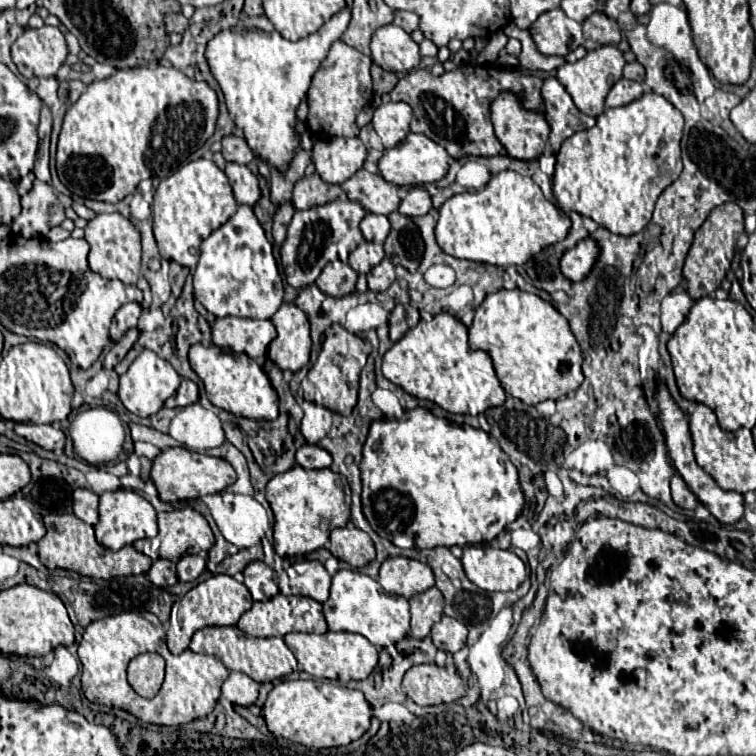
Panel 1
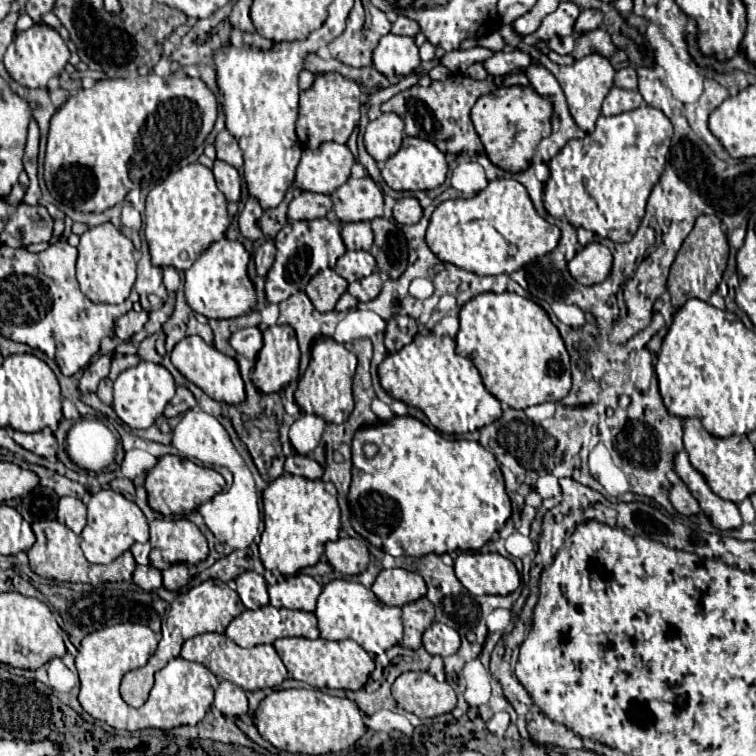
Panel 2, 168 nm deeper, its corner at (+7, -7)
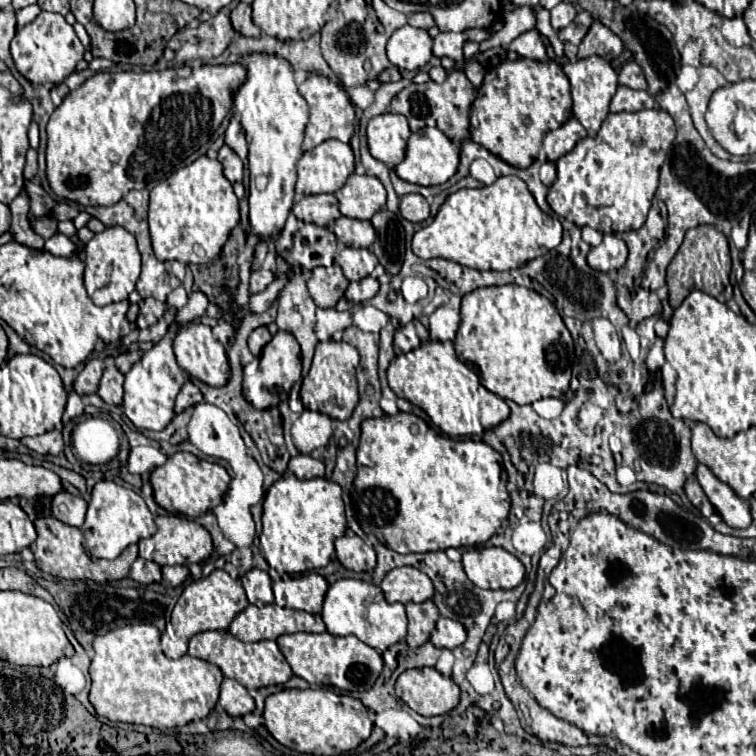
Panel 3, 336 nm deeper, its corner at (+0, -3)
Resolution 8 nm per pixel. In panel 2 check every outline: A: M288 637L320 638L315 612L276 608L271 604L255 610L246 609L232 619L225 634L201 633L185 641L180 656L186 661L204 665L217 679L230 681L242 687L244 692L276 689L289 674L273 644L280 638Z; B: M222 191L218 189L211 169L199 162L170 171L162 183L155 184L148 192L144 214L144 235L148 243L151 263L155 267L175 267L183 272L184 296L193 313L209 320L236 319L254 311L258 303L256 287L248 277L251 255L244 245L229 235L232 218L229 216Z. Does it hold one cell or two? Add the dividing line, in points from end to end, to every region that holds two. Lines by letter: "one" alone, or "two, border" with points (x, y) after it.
A: two, border (224, 634), (243, 647), (251, 647), (262, 643), (272, 644)
B: two, border (228, 235), (210, 242), (183, 272)

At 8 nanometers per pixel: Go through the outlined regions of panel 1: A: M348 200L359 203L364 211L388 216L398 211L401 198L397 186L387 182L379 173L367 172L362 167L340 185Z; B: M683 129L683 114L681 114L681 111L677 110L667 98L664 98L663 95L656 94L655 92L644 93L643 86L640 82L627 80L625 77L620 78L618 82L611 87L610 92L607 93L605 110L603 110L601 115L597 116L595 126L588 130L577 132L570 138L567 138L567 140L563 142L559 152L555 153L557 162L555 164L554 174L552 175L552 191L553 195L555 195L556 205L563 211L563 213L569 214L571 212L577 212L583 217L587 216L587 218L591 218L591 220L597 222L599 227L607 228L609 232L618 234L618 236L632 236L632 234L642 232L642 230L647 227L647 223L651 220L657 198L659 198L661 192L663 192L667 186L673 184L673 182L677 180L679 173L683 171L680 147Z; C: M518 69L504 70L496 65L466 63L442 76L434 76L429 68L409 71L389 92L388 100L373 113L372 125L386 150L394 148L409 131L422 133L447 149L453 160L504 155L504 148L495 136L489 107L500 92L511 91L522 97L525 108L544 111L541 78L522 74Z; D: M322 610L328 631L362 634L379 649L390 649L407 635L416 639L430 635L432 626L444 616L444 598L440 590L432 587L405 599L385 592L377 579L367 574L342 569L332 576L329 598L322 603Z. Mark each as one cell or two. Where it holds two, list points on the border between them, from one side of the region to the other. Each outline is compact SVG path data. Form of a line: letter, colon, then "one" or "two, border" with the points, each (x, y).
A: one
B: two, border (644, 93), (625, 105), (605, 107)
C: two, border (388, 100), (402, 101), (410, 107), (412, 112), (409, 123), (410, 130)
D: two, border (408, 599), (409, 617), (410, 634)

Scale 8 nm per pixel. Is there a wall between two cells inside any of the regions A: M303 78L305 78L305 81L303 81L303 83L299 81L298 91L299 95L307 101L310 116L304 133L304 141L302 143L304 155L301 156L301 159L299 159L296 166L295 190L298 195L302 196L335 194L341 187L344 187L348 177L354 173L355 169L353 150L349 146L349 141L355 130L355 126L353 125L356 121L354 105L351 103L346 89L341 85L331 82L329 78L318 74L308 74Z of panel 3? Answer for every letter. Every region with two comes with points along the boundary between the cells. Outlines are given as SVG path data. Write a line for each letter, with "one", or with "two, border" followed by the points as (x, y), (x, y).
A: two, border (348, 144), (337, 138), (329, 138), (304, 152)

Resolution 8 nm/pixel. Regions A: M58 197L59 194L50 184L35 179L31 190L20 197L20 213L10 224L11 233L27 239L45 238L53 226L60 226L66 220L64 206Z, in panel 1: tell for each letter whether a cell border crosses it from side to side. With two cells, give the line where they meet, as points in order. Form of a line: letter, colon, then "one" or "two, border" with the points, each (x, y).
A: one

